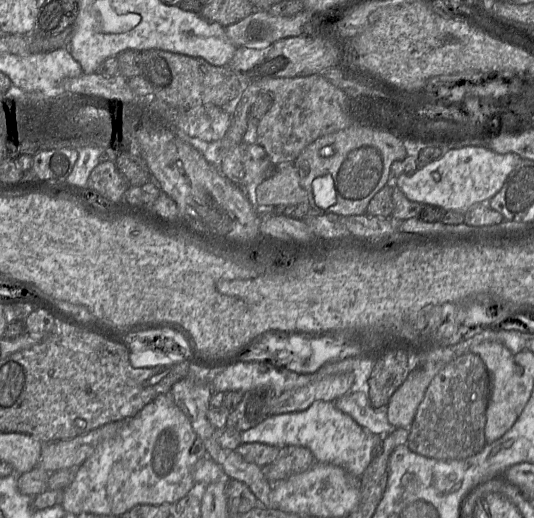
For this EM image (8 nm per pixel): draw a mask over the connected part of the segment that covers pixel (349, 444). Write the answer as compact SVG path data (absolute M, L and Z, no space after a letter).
M316 400L307 409L267 416L256 426L240 433L242 443L264 443L276 447L303 446L314 455L316 462L343 468L350 476L360 477L381 446L382 436L362 428L351 416L335 407L332 401Z

